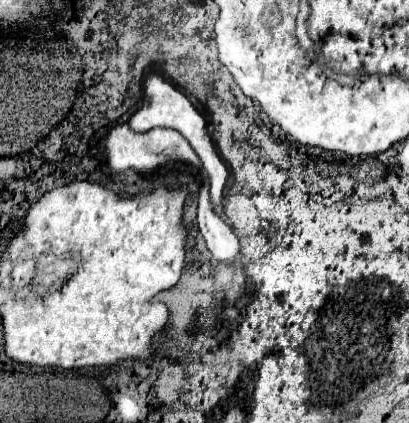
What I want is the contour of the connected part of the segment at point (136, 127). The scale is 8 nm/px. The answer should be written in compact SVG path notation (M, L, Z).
M150 72L144 80L144 90L142 90L142 106L128 118L128 126L134 130L134 132L146 132L150 128L174 128L178 130L186 140L188 144L194 148L194 152L198 154L198 158L202 160L202 166L204 170L208 172L210 176L210 200L212 200L212 206L214 206L214 212L216 214L222 214L224 212L224 204L222 204L222 190L228 182L228 168L224 164L224 160L220 158L208 130L206 130L206 120L202 118L202 114L194 108L194 104L180 92L176 90L170 82L166 82L160 74L156 72Z

